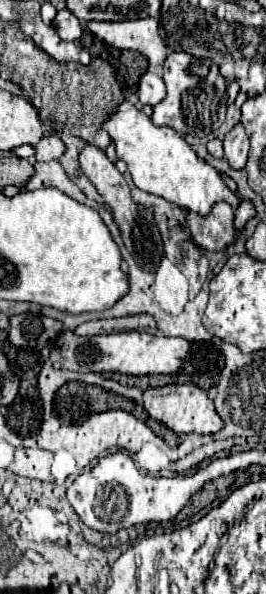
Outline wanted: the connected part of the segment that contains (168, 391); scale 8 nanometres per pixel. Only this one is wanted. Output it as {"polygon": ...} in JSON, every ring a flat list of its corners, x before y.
{"polygon":[[169,384,161,388,149,388,143,392,143,406,149,412,151,418,165,424,169,430,173,430,179,436,185,434,215,434,223,428,223,420,215,410,213,400,207,396,207,392,195,384]]}

